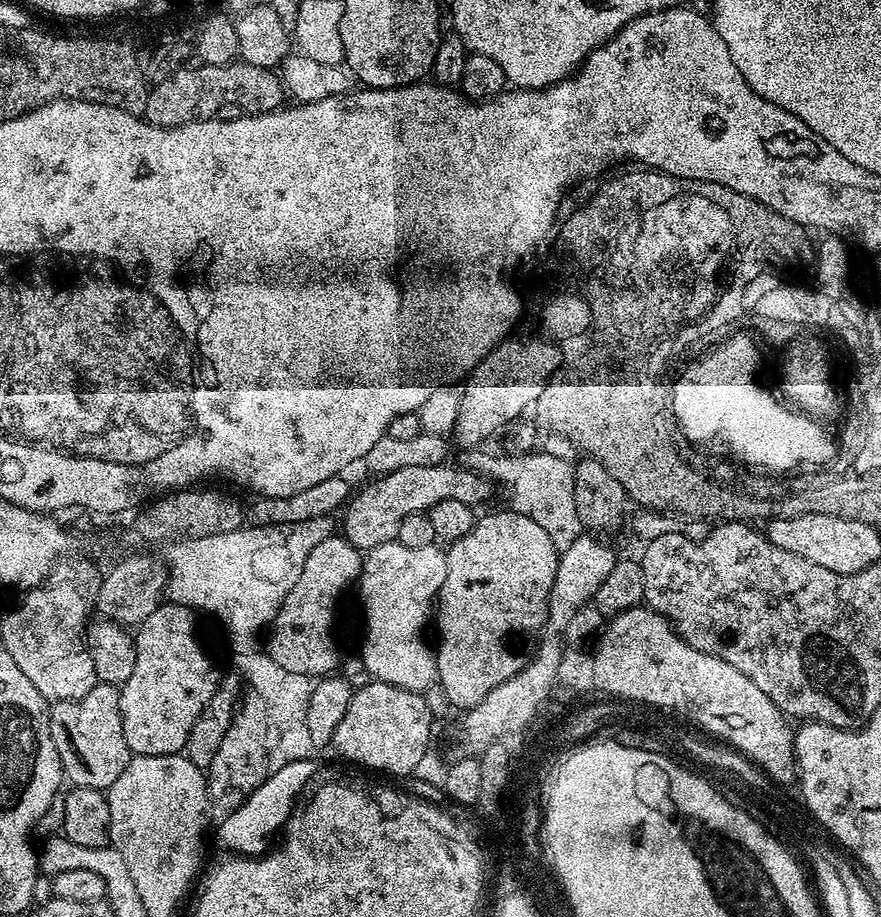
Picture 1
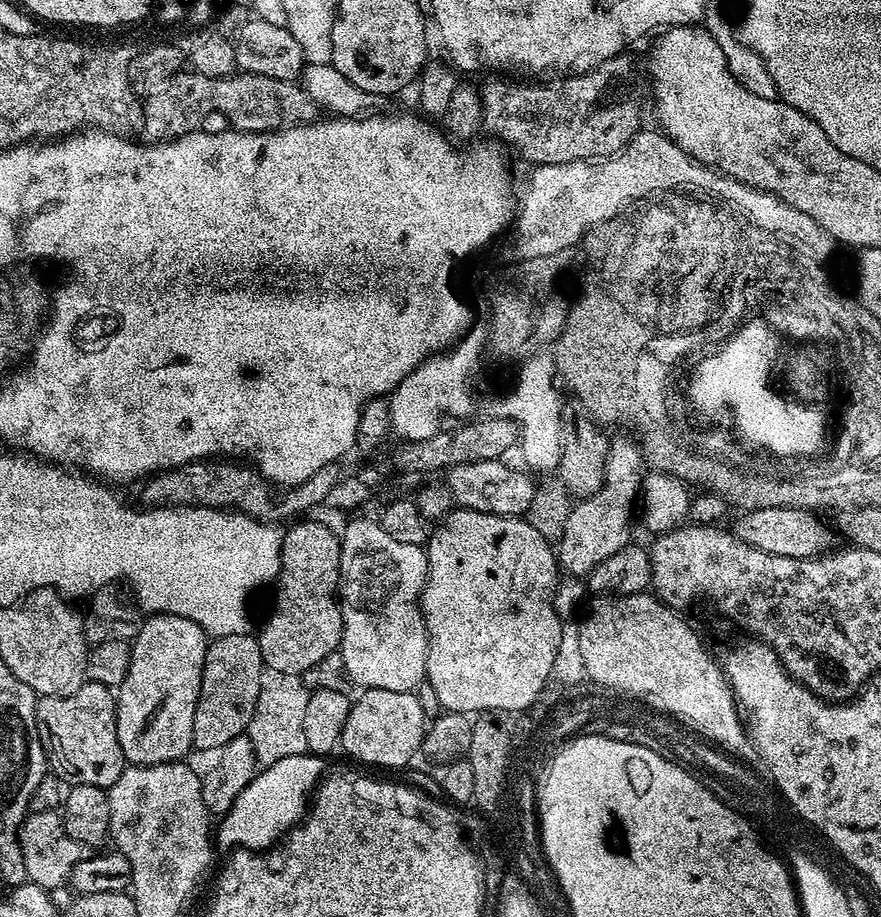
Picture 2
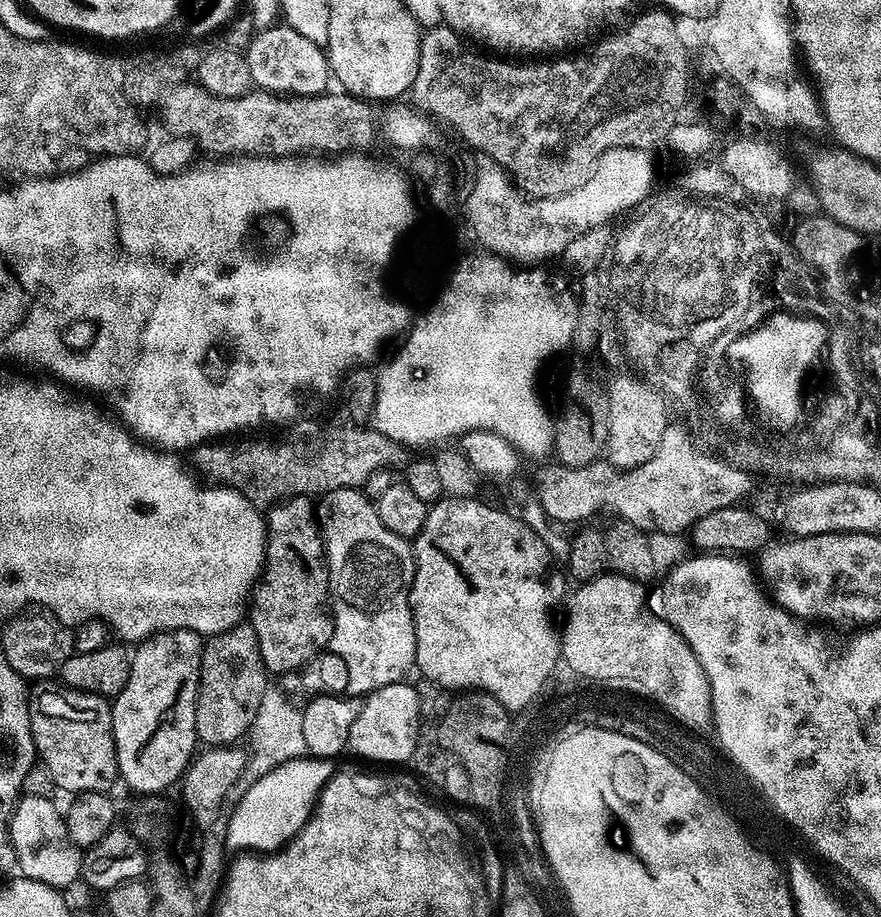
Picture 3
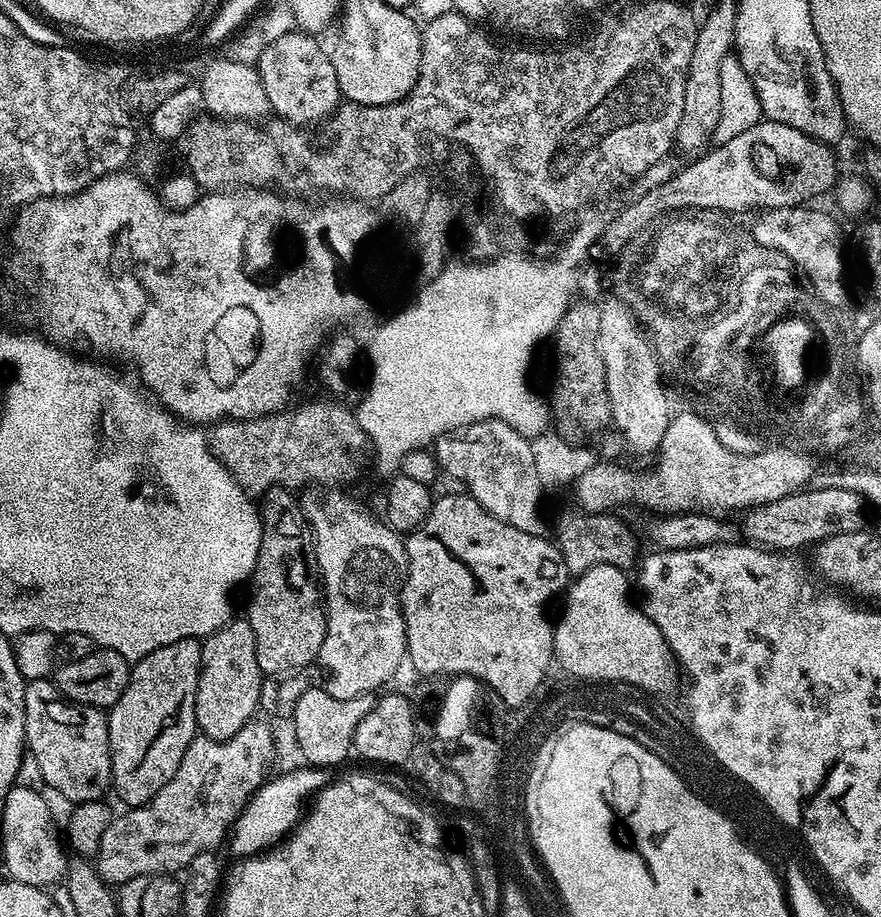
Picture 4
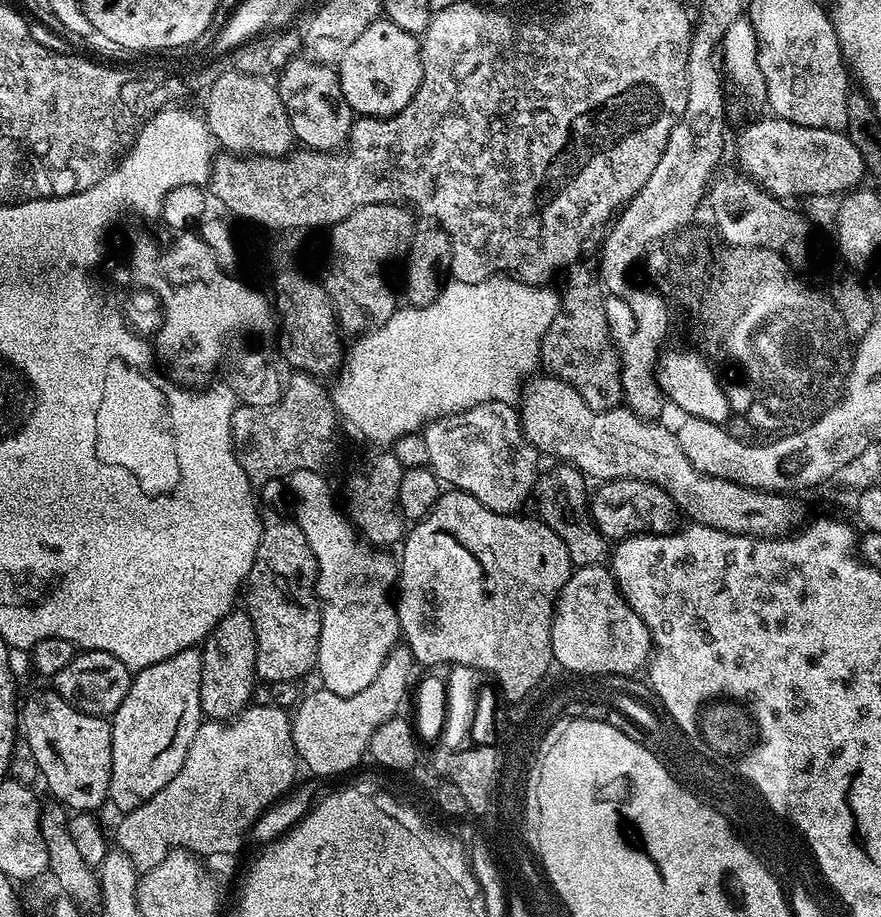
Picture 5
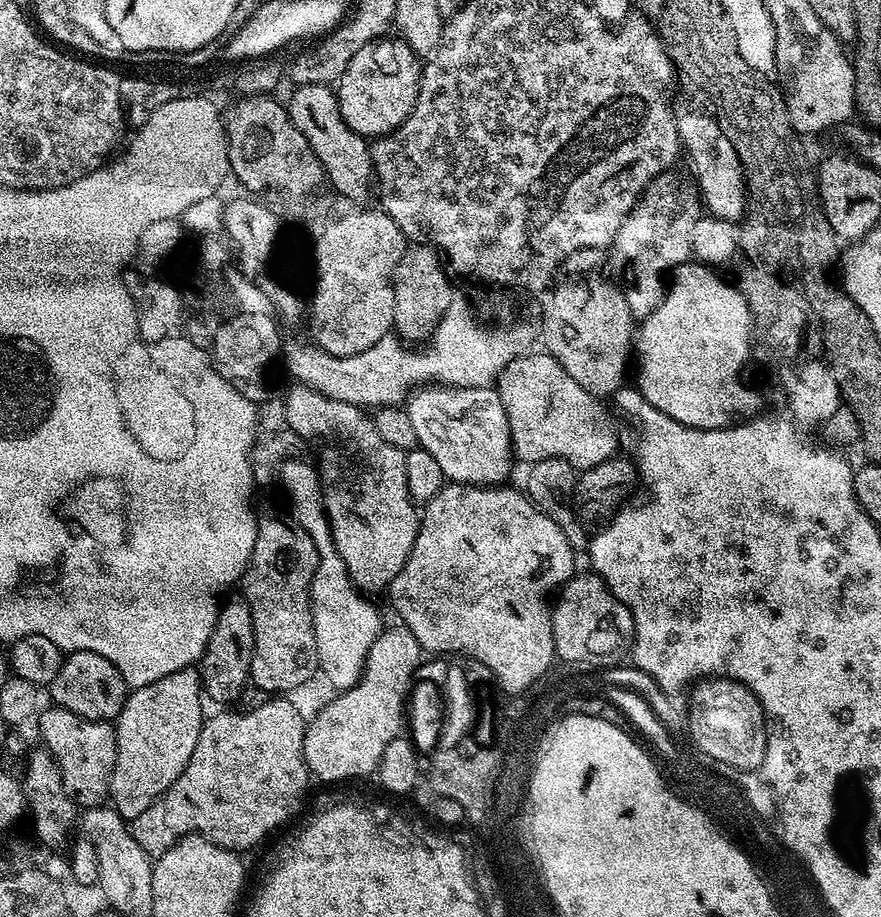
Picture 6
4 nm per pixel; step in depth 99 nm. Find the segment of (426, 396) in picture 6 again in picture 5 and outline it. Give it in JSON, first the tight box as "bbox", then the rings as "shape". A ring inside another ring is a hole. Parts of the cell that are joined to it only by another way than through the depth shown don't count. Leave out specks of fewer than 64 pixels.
{"bbox":[422,400,540,515],"shape":[[[501,400],[480,403],[454,415],[432,420],[425,425],[422,435],[430,455],[429,467],[439,477],[441,483],[457,491],[470,493],[487,509],[496,513],[513,515],[523,509],[521,507],[527,498],[529,501],[540,470],[540,465],[538,466],[540,454],[526,439],[524,431],[521,430],[519,413],[512,404]]]}

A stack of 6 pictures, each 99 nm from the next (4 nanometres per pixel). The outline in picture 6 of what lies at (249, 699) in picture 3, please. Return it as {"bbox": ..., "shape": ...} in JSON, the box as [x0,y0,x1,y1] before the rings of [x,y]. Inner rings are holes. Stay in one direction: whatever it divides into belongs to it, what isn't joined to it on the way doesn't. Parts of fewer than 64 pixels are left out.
{"bbox":[198,594,256,706],"shape":[[[236,594],[233,600],[225,599],[220,606],[220,613],[216,615],[214,630],[206,642],[206,650],[198,661],[200,683],[203,691],[212,700],[217,700],[220,706],[228,706],[236,702],[242,694],[244,687],[250,684],[252,675],[252,654],[256,651],[254,646],[254,622],[250,614],[250,606],[244,601],[243,595]]]}

